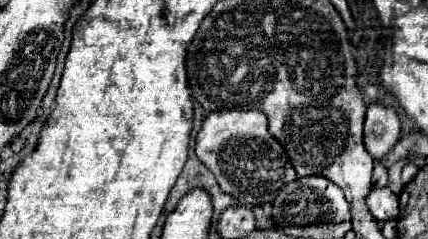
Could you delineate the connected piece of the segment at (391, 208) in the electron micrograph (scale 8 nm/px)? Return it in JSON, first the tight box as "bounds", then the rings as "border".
{"bounds":[367,187,401,221],"border":[[[387,187],[371,189],[371,193],[367,197],[367,207],[377,221],[399,219],[399,213],[401,213],[397,195],[391,193],[391,189],[387,189]]]}

